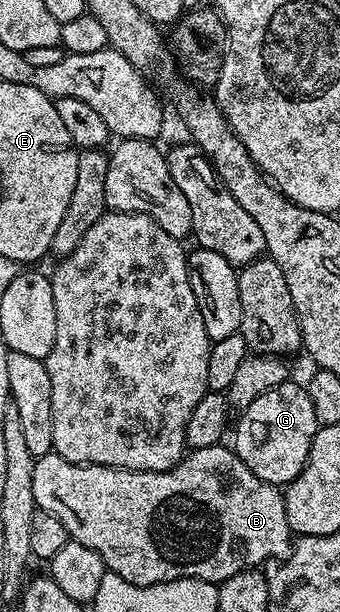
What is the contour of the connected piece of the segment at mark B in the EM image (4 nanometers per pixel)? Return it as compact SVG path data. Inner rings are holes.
M220 443L208 449L191 449L179 464L165 471L78 465L52 451L35 459L33 499L38 508L61 519L70 540L97 551L104 566L129 583L156 585L186 577L222 583L243 569L290 557L293 544L283 493L257 479L234 448L225 446Z

